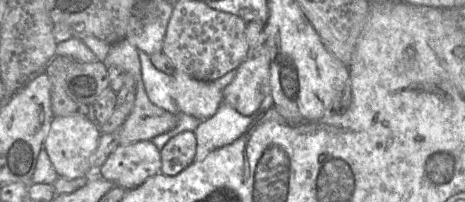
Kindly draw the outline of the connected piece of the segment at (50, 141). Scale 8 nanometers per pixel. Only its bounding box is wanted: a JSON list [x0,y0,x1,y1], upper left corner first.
[43,116,101,179]

